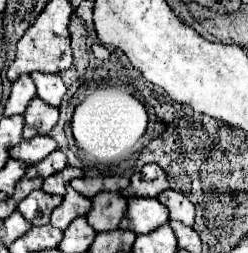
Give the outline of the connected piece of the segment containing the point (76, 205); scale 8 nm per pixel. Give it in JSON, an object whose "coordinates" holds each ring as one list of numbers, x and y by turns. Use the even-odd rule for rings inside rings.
{"coordinates":[[66,186,66,194,64,194,64,200,58,208,54,208,52,212,52,220,50,224,60,228,60,230,66,230,68,224,78,218,78,216,86,216,90,210,90,200,82,194,78,194,72,186]]}

